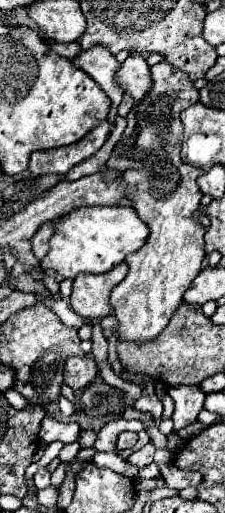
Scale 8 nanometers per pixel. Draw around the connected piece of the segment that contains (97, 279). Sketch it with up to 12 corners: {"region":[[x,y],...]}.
{"region":[[127,263],[73,281],[71,309],[85,319],[111,315],[109,295]]}

